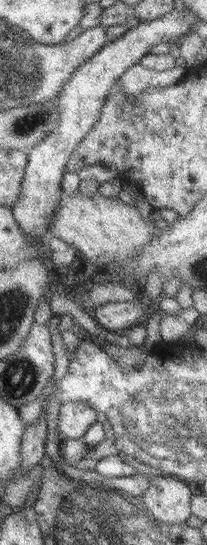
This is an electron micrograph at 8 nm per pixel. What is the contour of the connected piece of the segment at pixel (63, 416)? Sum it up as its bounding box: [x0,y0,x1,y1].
[58,402,97,442]

